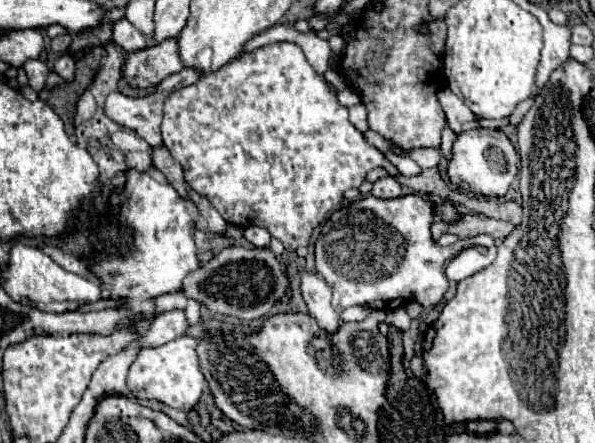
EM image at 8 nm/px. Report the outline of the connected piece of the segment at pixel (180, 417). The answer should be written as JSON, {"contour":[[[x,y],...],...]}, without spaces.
{"contour":[[[143,400],[141,402],[143,402],[143,405],[153,410],[162,411],[179,424],[182,424],[184,426],[187,426],[189,424],[187,413],[182,410],[177,410],[166,406],[165,404],[161,404],[157,401],[152,400]]]}

